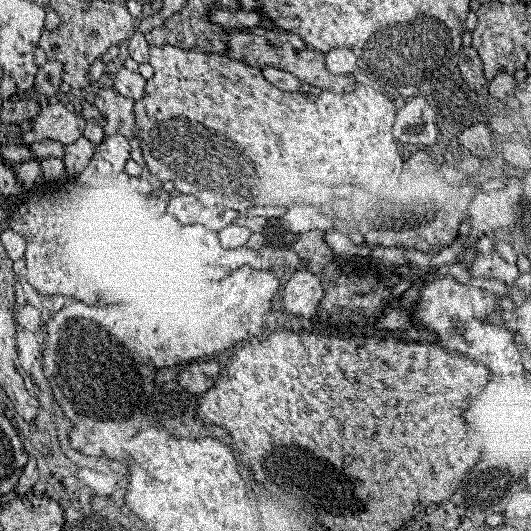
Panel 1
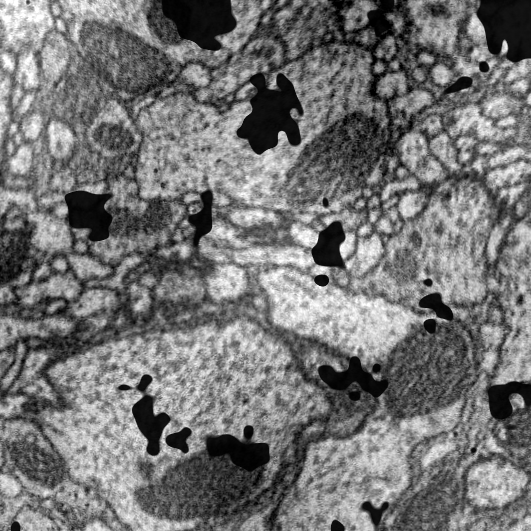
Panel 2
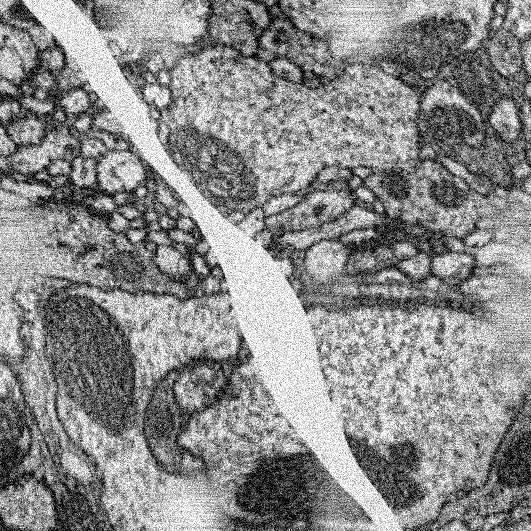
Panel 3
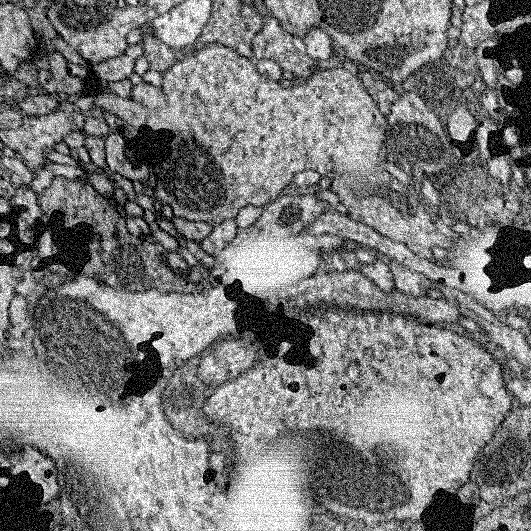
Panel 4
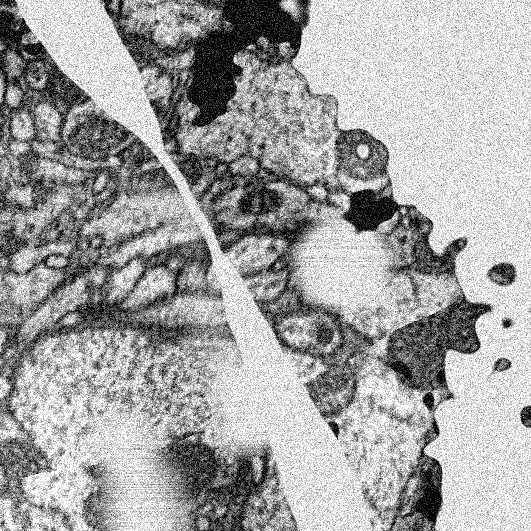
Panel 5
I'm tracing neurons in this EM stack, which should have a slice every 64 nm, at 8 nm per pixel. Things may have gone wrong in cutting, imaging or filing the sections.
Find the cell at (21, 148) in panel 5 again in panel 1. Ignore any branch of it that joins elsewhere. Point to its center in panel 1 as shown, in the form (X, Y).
(518, 155)

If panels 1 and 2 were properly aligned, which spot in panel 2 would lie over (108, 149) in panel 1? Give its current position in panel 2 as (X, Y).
(420, 146)

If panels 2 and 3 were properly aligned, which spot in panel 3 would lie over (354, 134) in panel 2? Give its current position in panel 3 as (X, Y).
(188, 146)

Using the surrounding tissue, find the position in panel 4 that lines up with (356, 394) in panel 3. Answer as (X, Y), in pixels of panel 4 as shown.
(336, 396)

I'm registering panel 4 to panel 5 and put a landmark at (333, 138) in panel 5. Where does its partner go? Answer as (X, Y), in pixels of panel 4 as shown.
(224, 164)

